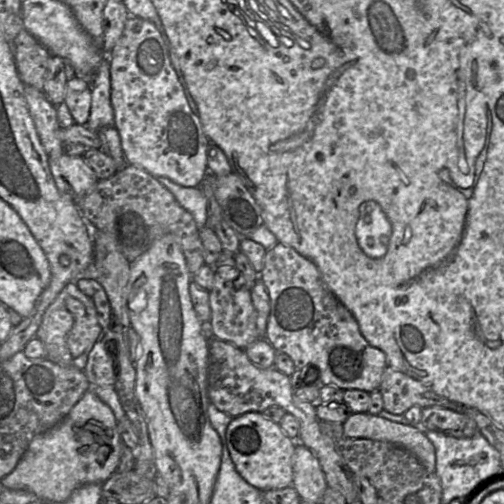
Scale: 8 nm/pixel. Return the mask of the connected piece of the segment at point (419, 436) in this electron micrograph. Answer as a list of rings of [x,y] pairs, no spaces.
[[[369,412],[352,413],[343,423],[349,438],[386,441],[411,452],[429,472],[435,472],[435,448],[418,427],[404,425]]]

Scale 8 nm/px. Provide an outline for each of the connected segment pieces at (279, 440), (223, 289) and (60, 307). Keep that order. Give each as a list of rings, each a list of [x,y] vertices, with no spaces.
[[[257,411],[234,417],[226,431],[227,447],[238,473],[249,484],[262,491],[293,486],[296,440],[287,436],[279,423]]]
[[[235,265],[215,268],[214,285],[209,291],[209,302],[210,323],[214,338],[228,341],[241,349],[260,339],[256,327],[256,311],[252,303],[251,290],[247,288],[244,278]]]
[[[71,282],[44,312],[35,336],[45,347],[46,359],[62,366],[74,366],[84,370],[88,354],[101,332],[93,301]]]

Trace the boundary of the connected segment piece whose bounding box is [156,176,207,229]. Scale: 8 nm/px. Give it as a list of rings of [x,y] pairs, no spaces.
[[[160,176],[156,178],[175,197],[176,201],[194,218],[199,229],[205,226],[207,220],[207,201],[199,187],[185,187],[170,179]]]

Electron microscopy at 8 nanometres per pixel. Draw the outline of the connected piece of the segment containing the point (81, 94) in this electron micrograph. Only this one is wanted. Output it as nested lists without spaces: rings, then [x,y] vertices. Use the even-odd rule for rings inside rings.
[[[76,76],[67,80],[64,102],[75,123],[85,125],[91,109],[91,82]]]

